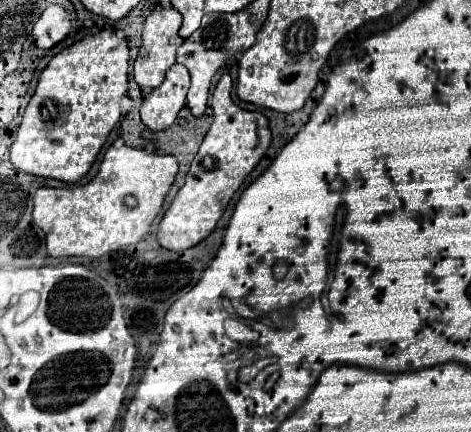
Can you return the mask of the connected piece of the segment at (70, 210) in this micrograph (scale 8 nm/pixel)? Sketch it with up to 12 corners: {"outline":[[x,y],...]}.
{"outline":[[109,146],[77,188],[39,188],[49,256],[137,244],[175,156]]}

